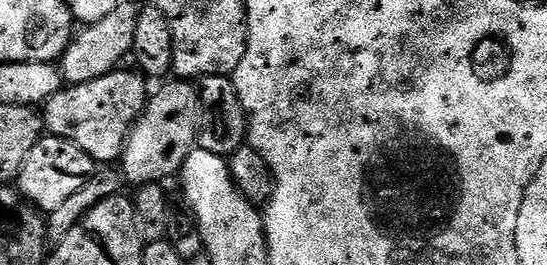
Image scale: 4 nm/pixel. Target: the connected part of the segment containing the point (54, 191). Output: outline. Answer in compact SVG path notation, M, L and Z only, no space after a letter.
M43 135L24 159L24 167L20 167L16 178L16 188L23 199L48 215L56 211L56 207L61 207L73 193L80 191L80 187L84 187L84 183L88 183L95 172L96 162L88 151L84 151L84 147L68 143L68 139Z

